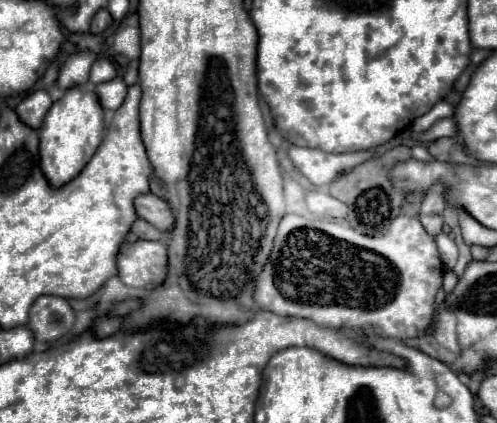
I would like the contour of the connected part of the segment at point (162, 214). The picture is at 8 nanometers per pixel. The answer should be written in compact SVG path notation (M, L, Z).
M148 193L142 195L134 201L136 211L142 219L146 219L148 223L152 223L158 231L162 233L170 233L174 229L174 215L168 207L168 203L164 203L164 199Z

